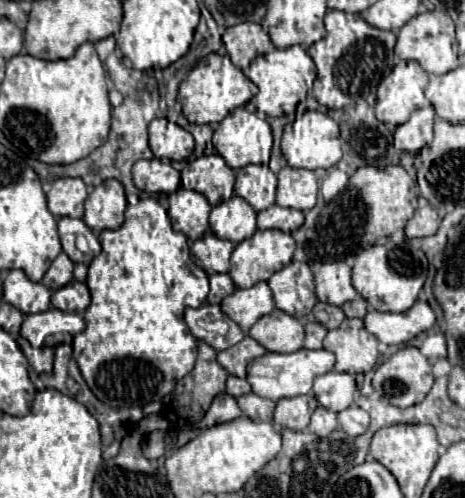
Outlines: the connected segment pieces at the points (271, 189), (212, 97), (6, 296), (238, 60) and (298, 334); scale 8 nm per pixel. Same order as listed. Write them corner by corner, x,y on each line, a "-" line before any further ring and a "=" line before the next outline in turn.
249,164
237,170
235,194
245,198
257,212
275,204
275,190
277,176
271,172
269,166
=
207,54
197,62
195,68
189,70
187,78
179,86
177,100
183,106
183,116
191,124
213,124
221,122
233,108
245,106
257,93
257,87
252,82
245,82
241,70
233,68
233,72
225,70
223,56
219,54
=
11,270
3,282
3,300
25,314
43,312
51,306
51,290
41,282
31,282
23,270
=
241,22
225,30
223,44
235,66
247,72
251,60
273,48
269,34
255,22
=
275,308
251,326
249,336
269,352
297,352
305,342
305,324

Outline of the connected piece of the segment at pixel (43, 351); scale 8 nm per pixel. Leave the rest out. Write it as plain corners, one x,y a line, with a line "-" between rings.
17,338
17,342
35,373
49,373
53,370
54,350
52,348
33,348
25,338

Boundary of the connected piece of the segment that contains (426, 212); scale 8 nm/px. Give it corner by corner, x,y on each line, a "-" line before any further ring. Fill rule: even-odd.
425,206
425,208
417,208
413,218
407,222
405,226
405,236
411,238
425,238
435,234
439,228
439,216
435,212
433,206

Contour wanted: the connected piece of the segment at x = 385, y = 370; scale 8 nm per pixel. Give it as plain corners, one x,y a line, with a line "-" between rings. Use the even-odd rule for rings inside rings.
405,346
401,350
397,350
387,362
383,362
375,370
375,376
373,376
375,392
379,396
383,396
385,400
389,400
393,406
399,406
399,408
407,408
407,406
423,402
423,398
431,390
433,382
435,382
435,378
433,378
429,360
413,346

